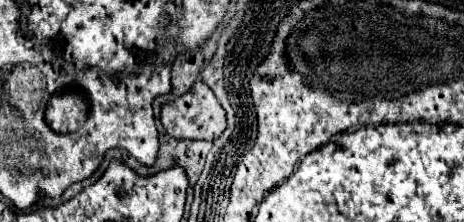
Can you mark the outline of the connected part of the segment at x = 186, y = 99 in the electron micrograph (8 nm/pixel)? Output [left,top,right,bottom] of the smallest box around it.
[161,78,227,140]

